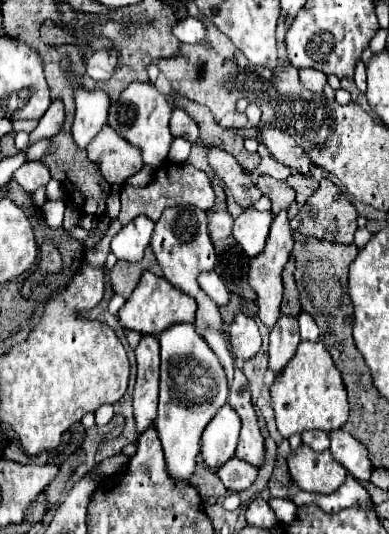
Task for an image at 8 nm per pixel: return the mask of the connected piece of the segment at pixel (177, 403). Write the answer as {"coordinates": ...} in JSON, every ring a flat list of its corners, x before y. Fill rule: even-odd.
{"coordinates":[[180,322,166,328,160,336,162,350,162,368,160,368,160,404,154,426,158,430,168,476,174,482,188,484,200,454,200,438,206,424,214,418,220,406,226,404,228,384,226,374,210,350,206,340,194,330,192,324],[190,404,190,406,186,406]]}

